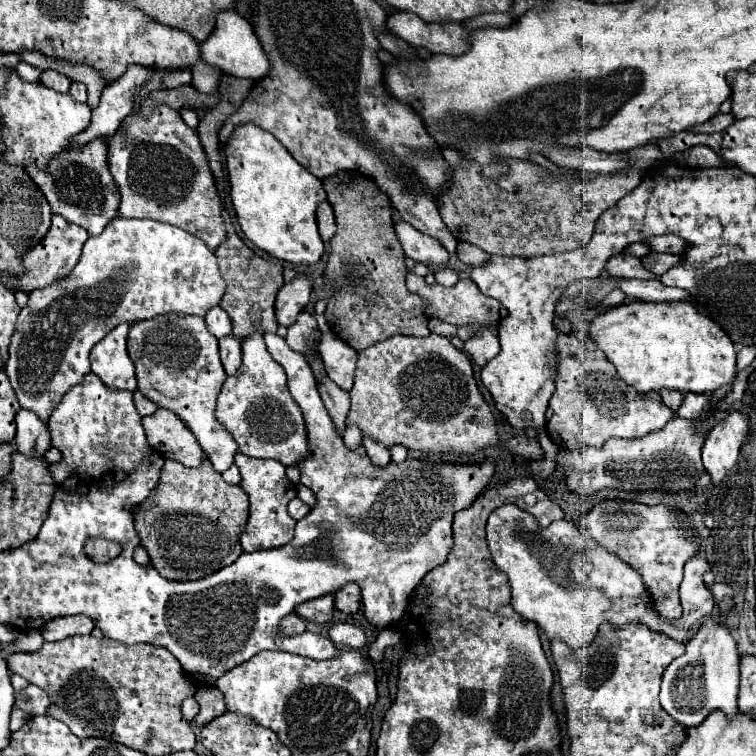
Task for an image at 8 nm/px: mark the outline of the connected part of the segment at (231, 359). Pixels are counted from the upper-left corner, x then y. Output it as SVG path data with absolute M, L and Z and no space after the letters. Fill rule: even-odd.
M234 335L220 339L220 357L222 357L222 365L224 365L226 373L228 375L236 373L236 369L240 367L240 361L242 361L242 345Z

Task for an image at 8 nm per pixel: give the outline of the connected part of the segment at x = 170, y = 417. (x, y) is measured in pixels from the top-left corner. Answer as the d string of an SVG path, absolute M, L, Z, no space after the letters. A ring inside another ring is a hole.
M158 409L154 415L142 417L148 445L164 459L176 459L186 467L198 467L208 455L200 449L194 433L168 409Z

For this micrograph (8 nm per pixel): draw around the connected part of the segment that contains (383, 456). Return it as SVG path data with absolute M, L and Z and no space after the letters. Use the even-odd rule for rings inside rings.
M364 437L364 439L362 439L362 445L366 447L366 451L368 451L368 455L372 457L374 465L378 465L378 467L388 465L388 461L390 461L390 451L388 451L382 443L374 441L372 437Z

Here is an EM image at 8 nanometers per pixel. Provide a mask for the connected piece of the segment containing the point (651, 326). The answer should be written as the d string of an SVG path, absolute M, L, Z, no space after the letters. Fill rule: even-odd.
M688 301L624 303L598 315L590 327L590 337L616 365L618 375L640 393L660 389L714 393L736 377L736 351L730 337Z

